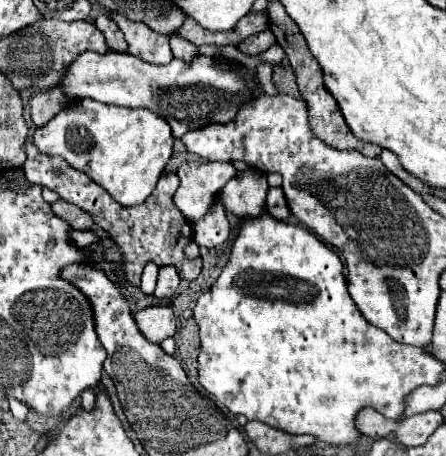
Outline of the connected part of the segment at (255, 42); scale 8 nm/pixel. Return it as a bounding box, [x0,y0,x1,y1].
[238,29,276,55]

